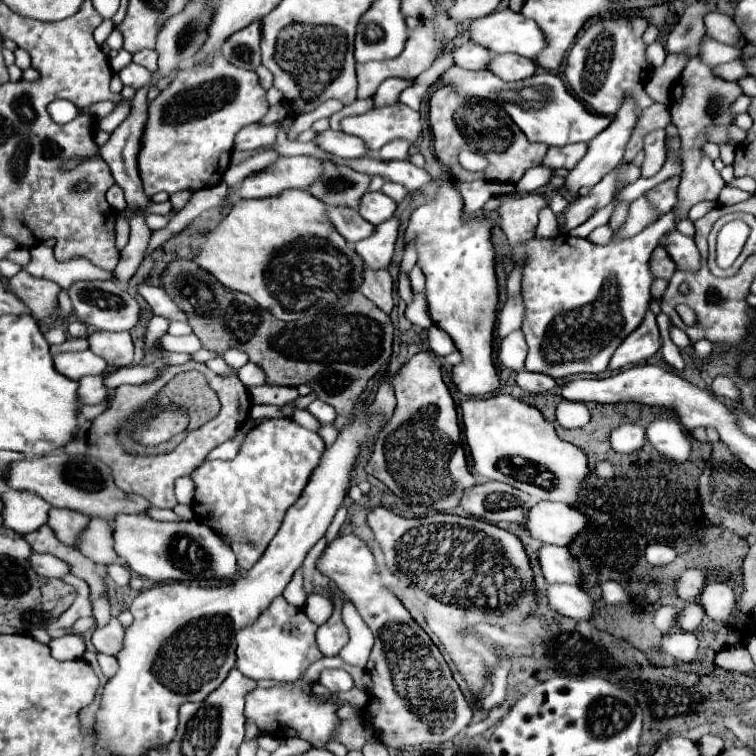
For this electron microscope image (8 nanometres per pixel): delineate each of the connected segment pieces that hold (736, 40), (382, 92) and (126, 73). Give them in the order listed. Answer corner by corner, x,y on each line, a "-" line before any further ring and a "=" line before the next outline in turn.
710,12
704,17
706,34
716,38
718,42
744,48
746,40
740,36
740,30
734,26
734,20
728,14
720,12
=
388,78
380,84
380,88
374,94
374,107
383,107
398,102
398,94
408,88
412,82
408,80
398,80
398,78
=
134,62
128,64
126,68
122,68
118,72
118,76
120,76
120,80
122,80
124,86
132,86
134,90
142,88
144,84
148,84
148,80
152,80
152,74
144,66
138,66

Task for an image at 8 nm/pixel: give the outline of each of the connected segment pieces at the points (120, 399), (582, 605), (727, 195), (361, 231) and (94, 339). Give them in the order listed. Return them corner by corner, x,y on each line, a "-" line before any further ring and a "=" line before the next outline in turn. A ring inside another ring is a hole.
188,362
184,366
168,366
168,368
162,368
160,376
154,378
152,382
144,382
144,384
136,384
136,386
118,386
114,390
114,398
108,404
108,410
104,410
100,416
96,416
92,420
92,428
88,430
88,452
86,454
88,456
98,456
98,460
106,462
110,466
110,470
112,470
116,486
122,488
124,492
142,494
156,508
174,508
174,482
178,478
182,478
182,476
192,474
200,464
204,464
204,460
210,454
210,450
214,450
218,444
234,438
234,432
238,428
242,428
242,424
250,418
250,408
252,408
252,400
250,400
248,388
244,384
240,384
240,380
236,376
218,376
206,364
198,364
198,362
-
186,370
198,370
198,372
202,372
206,376
208,384
218,394
220,404
222,404
218,416
208,420
198,430
190,432
186,436
186,440
180,446
176,446
170,454
160,454
160,456
130,456
128,452
124,452
118,446
116,436
114,436
118,424
126,416
130,416
132,412
140,410
158,390
164,388
164,384
168,380
172,380
176,374
186,372
=
552,584
546,590
546,598
552,610
570,618
592,618
592,598
582,586
=
724,186
722,192
720,192
720,196
718,196
718,204
730,206
730,204
738,204
738,202
742,202
742,200
746,200
746,198
750,198
750,196
752,196
752,194
744,192
744,190
740,190
740,188
=
328,208
328,220
332,220
332,226
350,244
368,238
374,232
374,226
368,224
354,208
=
96,330
86,340
90,344
90,350
96,356
104,358
110,366
122,368
122,366
130,366
132,364
134,344
132,344
132,338
130,338
128,332

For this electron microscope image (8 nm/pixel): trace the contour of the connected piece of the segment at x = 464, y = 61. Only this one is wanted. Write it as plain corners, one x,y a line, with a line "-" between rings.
466,42
466,44
456,46
452,50
452,56
454,56
454,64
460,66
460,68
466,68
466,70
484,70
486,64
492,58
492,52
482,48
482,46
478,46
478,44

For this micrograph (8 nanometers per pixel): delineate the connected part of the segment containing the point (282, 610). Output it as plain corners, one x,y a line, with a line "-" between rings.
278,596
252,624
244,626
236,634
236,668
240,668
240,672
252,680
266,678
276,682
296,682
312,662
322,658
314,638
316,630
318,626
312,624
300,608
288,604
284,596

